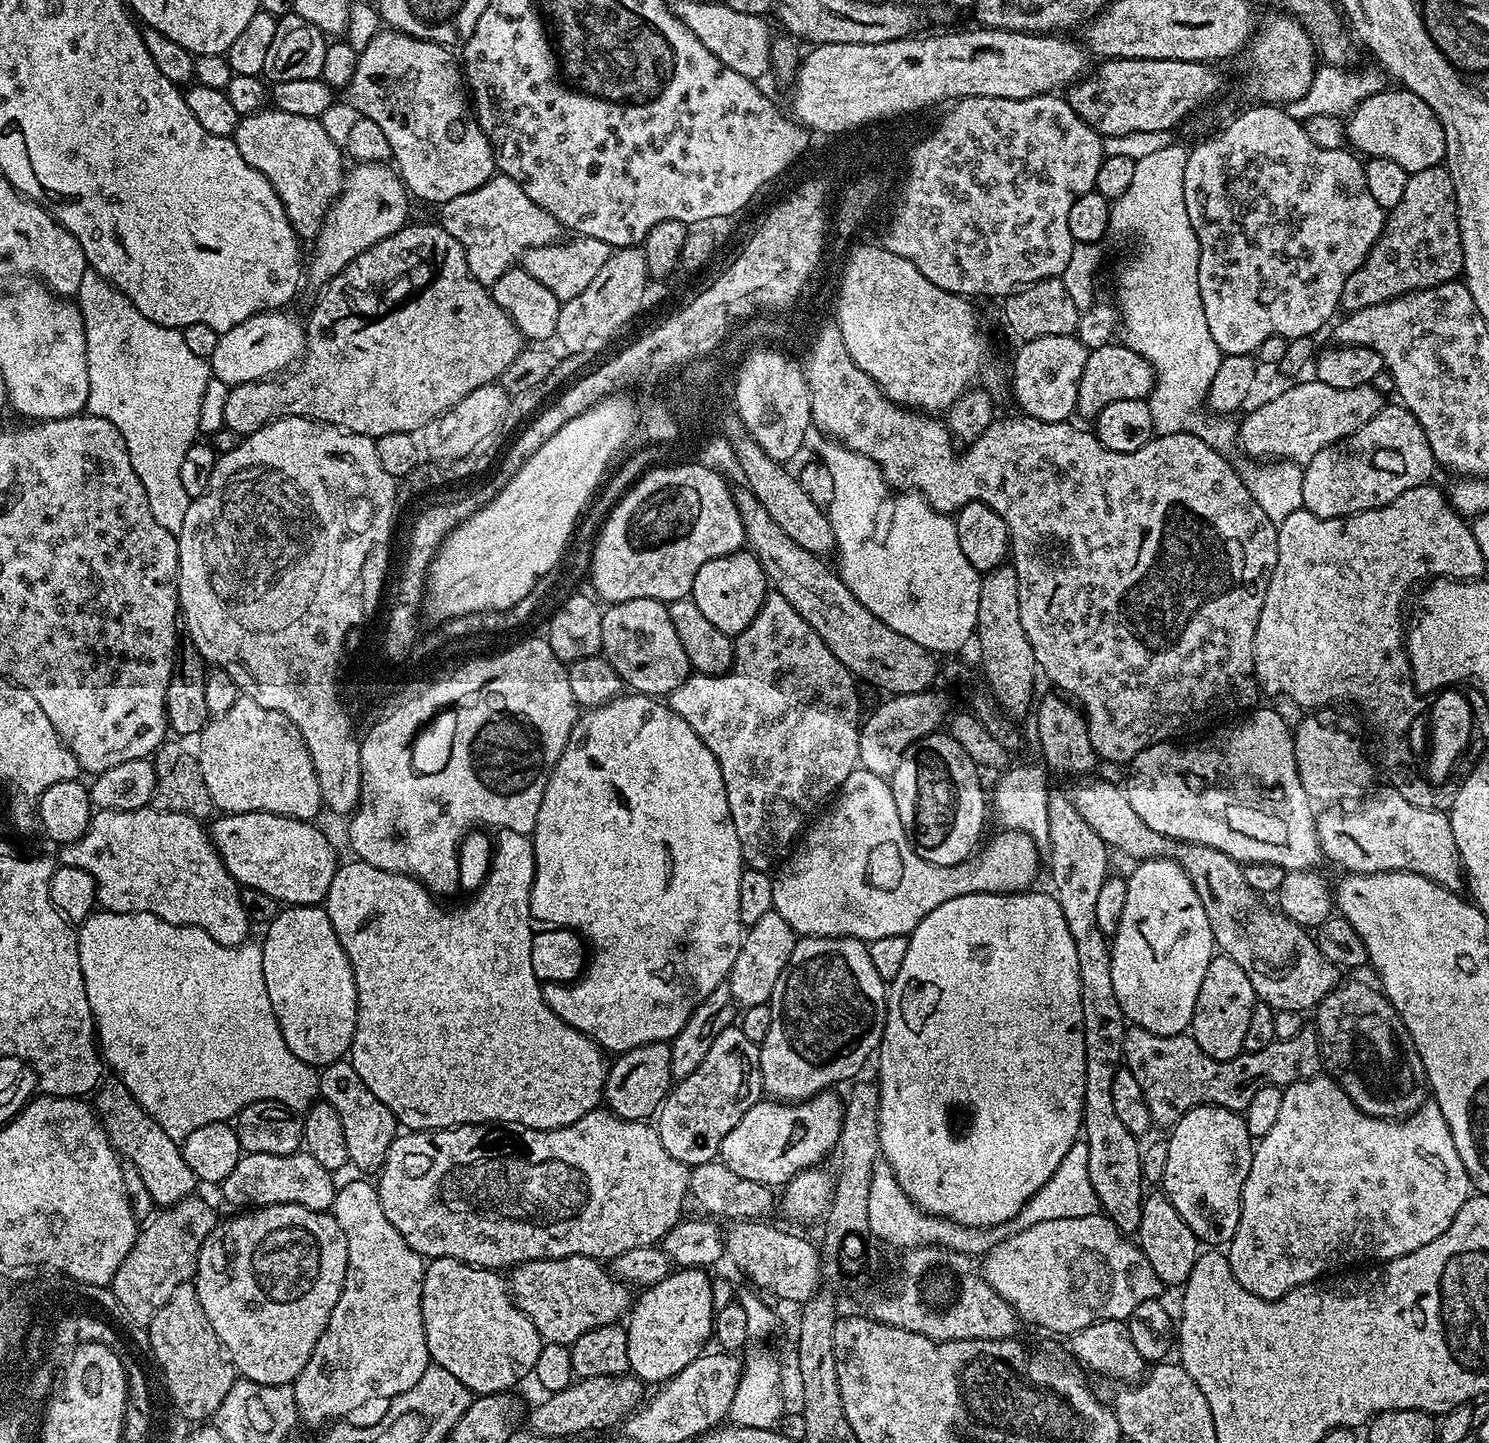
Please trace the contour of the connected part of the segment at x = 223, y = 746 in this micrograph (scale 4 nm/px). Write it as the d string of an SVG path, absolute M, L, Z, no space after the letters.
M241 694L234 702L234 706L230 706L230 710L226 710L226 714L209 719L208 723L204 725L204 731L198 737L198 743L200 743L198 759L200 761L200 769L202 770L202 778L206 781L206 790L210 790L213 809L219 810L224 814L230 812L269 812L270 814L289 816L295 820L306 820L309 822L315 821L317 819L315 816L322 812L318 778L314 770L312 756L308 753L308 743L302 738L298 726L294 726L294 722L290 722L290 718L286 718L286 714L261 706L259 702L254 702L254 698Z

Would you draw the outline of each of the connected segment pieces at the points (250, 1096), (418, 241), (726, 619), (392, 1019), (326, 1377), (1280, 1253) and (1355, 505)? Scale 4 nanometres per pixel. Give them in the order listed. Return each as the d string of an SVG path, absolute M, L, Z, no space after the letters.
M93 911L83 924L79 925L78 954L82 966L82 978L86 986L86 998L90 1002L94 1036L98 1041L102 1060L116 1071L117 1081L123 1081L134 1099L141 1104L142 1110L154 1118L171 1139L182 1142L198 1130L198 1126L213 1124L219 1120L228 1122L235 1118L246 1106L257 1100L271 1100L273 1105L283 1106L296 1114L307 1112L311 1104L316 1103L320 1090L320 1077L317 1069L311 1064L302 1062L286 1046L286 1038L282 1038L282 1030L274 1018L274 1006L270 1002L270 994L266 994L266 978L262 978L262 950L260 944L245 942L234 946L222 946L206 934L206 930L195 928L193 924L171 924L149 912L106 912Z
M439 223L420 224L417 226L416 232L405 231L403 237L406 244L416 244L419 248L437 248L440 251L438 254L440 272L436 275L436 281L432 283L432 288L428 288L428 292L424 292L424 296L420 296L420 300L408 304L408 308L388 316L388 320L379 320L377 324L364 324L362 321L356 320L354 310L348 307L344 297L336 295L335 291L328 290L328 293L313 306L308 320L306 316L304 354L299 361L298 367L295 370L277 374L266 380L231 385L226 398L223 427L237 431L238 434L246 437L251 432L262 430L266 425L272 424L276 420L285 420L287 416L305 416L307 420L315 420L321 424L331 424L333 428L342 428L345 432L353 432L354 434L362 434L373 438L382 434L394 434L395 432L416 434L424 429L433 418L440 416L446 410L450 410L458 402L462 402L462 398L466 398L466 394L470 390L478 390L478 386L486 386L501 379L503 372L514 362L514 358L518 357L521 349L526 344L524 337L520 335L518 326L508 317L506 310L502 310L502 306L498 306L498 302L494 302L491 291L476 280L474 274L470 272L470 266L467 265L467 255L464 253L464 248Z
M741 550L704 563L702 570L698 570L698 574L694 578L690 598L696 603L698 610L702 610L702 615L708 621L714 622L714 626L718 626L718 630L722 630L727 636L735 638L740 635L742 630L746 630L746 626L750 626L750 622L758 614L764 597L768 595L769 591L770 585L766 574L762 570L760 560L751 551Z
M500 828L497 833L494 836L492 865L488 877L469 899L472 901L461 908L443 908L436 901L439 899L412 876L378 870L365 860L355 858L349 859L349 864L341 863L334 874L334 882L330 882L326 901L328 917L334 926L334 934L338 934L338 942L342 942L346 950L356 983L356 1033L352 1039L350 1059L358 1078L362 1078L370 1094L374 1094L374 1098L378 1098L382 1106L389 1108L397 1121L408 1130L455 1128L458 1124L484 1126L491 1122L493 1125L521 1124L527 1128L537 1128L540 1132L548 1132L551 1128L570 1126L578 1122L578 1118L597 1111L604 1099L604 1083L610 1067L604 1049L586 1034L562 1022L554 1014L554 1010L550 1010L550 1006L544 1001L542 983L535 976L533 963L530 962L531 940L534 935L530 894L536 873L531 839L505 828Z
M364 1178L356 1179L360 1180L352 1180L335 1191L330 1209L330 1214L346 1235L348 1265L344 1289L330 1314L330 1322L326 1322L326 1330L322 1330L322 1338L318 1338L318 1346L314 1346L314 1354L310 1354L310 1362L302 1366L291 1383L299 1415L312 1424L351 1417L348 1416L351 1412L358 1411L371 1400L391 1400L393 1396L410 1390L410 1386L426 1374L430 1363L422 1322L425 1257L413 1250L386 1218L375 1185Z
M1317 1074L1309 1080L1299 1080L1284 1088L1282 1110L1278 1113L1278 1119L1265 1136L1259 1137L1258 1143L1252 1149L1250 1174L1246 1174L1246 1182L1242 1186L1238 1230L1226 1246L1228 1265L1234 1278L1238 1278L1238 1282L1243 1288L1250 1290L1250 1294L1263 1300L1277 1300L1298 1286L1319 1281L1323 1272L1328 1272L1339 1264L1356 1264L1364 1259L1383 1262L1402 1258L1426 1246L1426 1242L1434 1242L1434 1238L1438 1238L1442 1230L1446 1230L1446 1226L1454 1222L1458 1210L1462 1210L1473 1188L1466 1166L1462 1166L1462 1158L1458 1158L1450 1126L1446 1126L1446 1118L1442 1118L1442 1110L1437 1104L1425 1102L1413 1116L1406 1116L1403 1120L1383 1120L1358 1110L1358 1106L1350 1102L1348 1095L1336 1085L1331 1076Z
M1399 402L1385 403L1362 430L1354 430L1337 444L1326 446L1310 458L1308 464L1303 465L1304 477L1302 478L1303 508L1318 518L1338 518L1339 516L1353 516L1355 512L1365 512L1371 508L1381 508L1398 494L1406 494L1406 490L1414 490L1414 486L1422 486L1433 479L1432 471L1437 471L1438 465L1434 454L1430 450L1430 442L1414 414Z

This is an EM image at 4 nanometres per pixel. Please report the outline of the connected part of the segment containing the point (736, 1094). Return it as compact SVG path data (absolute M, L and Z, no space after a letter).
M739 1026L722 1030L698 1070L679 1081L658 1109L654 1127L662 1138L662 1146L666 1146L666 1154L689 1166L717 1159L722 1138L742 1122L742 1114L761 1100L763 1092L760 1046L750 1042Z

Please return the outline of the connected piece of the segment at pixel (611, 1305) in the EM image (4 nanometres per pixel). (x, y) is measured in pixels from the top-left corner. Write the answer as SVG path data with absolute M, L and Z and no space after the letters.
M567 1256L557 1260L531 1260L525 1264L515 1265L511 1269L510 1295L518 1310L534 1322L541 1341L550 1344L567 1344L571 1346L586 1330L594 1330L598 1326L615 1324L631 1309L634 1296L629 1285L617 1280L601 1261L589 1256Z

